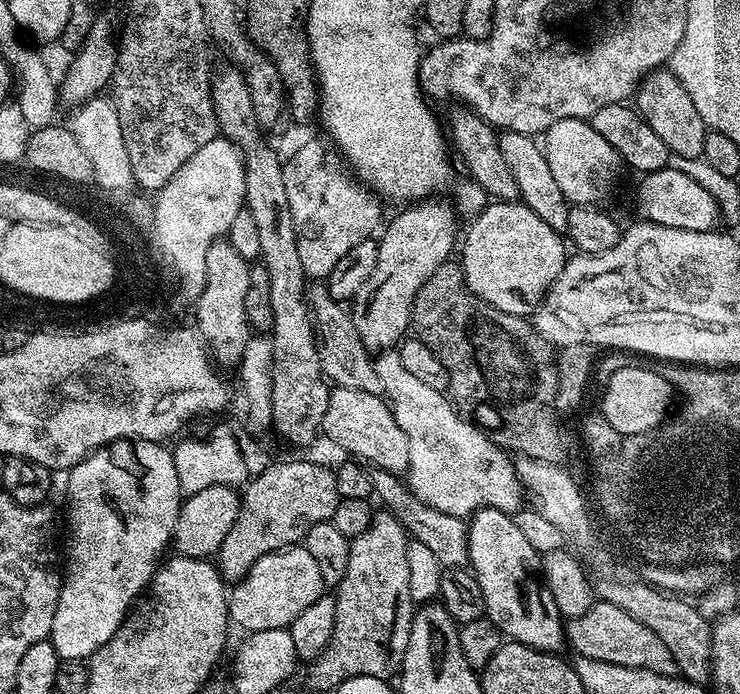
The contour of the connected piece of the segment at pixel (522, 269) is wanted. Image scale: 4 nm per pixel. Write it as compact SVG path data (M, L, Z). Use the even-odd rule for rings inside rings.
M510 200L485 203L483 210L477 212L469 224L472 225L469 226L468 233L465 236L463 233L462 236L464 253L458 256L458 260L464 269L464 277L470 290L478 294L478 298L490 302L490 306L506 314L531 317L548 293L550 285L556 281L558 274L562 274L564 263L570 258L569 253L564 253L565 237L552 230L546 222L542 222L538 214L527 205Z

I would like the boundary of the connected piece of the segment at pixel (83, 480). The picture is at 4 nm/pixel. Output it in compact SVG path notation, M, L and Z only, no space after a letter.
M113 440L111 444L97 448L86 459L78 462L67 473L68 476L68 569L65 567L60 582L60 597L58 598L58 610L54 610L54 622L52 623L51 642L54 650L58 650L61 660L87 661L118 630L118 626L128 617L138 597L152 582L152 576L161 563L164 551L169 551L172 542L172 531L178 522L178 510L182 503L182 493L178 482L178 470L174 470L174 458L171 451L163 443L154 440Z

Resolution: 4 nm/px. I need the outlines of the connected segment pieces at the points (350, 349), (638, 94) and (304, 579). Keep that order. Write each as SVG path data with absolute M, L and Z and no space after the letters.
M324 286L309 287L306 299L316 329L320 361L325 377L338 388L379 393L380 383L376 377L373 357L362 342L362 338L358 338L358 330L352 321L351 311L341 301L329 296L327 287Z
M670 70L649 72L634 93L634 107L648 123L650 130L654 130L654 134L658 134L662 142L666 142L668 151L673 157L681 156L684 160L697 161L703 157L709 129L702 114L698 114L698 106L694 106L694 98L690 98L686 86L682 86L682 82L673 72Z
M303 543L293 544L291 548L283 548L277 552L266 554L258 558L258 562L252 564L252 568L247 572L243 580L233 583L230 588L228 598L228 614L233 625L245 628L245 633L270 630L271 628L285 628L310 606L318 597L325 595L326 585L322 582L322 574L318 570L318 565L314 563L314 557L310 550L306 550Z

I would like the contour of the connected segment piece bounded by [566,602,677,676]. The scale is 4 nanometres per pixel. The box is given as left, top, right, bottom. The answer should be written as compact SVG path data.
M594 602L590 610L584 614L571 617L566 624L566 640L577 653L577 657L598 662L614 662L616 666L634 666L654 670L663 676L677 675L676 663L666 650L662 638L654 634L654 630L646 630L642 622L630 618L626 610L618 610L618 606Z

